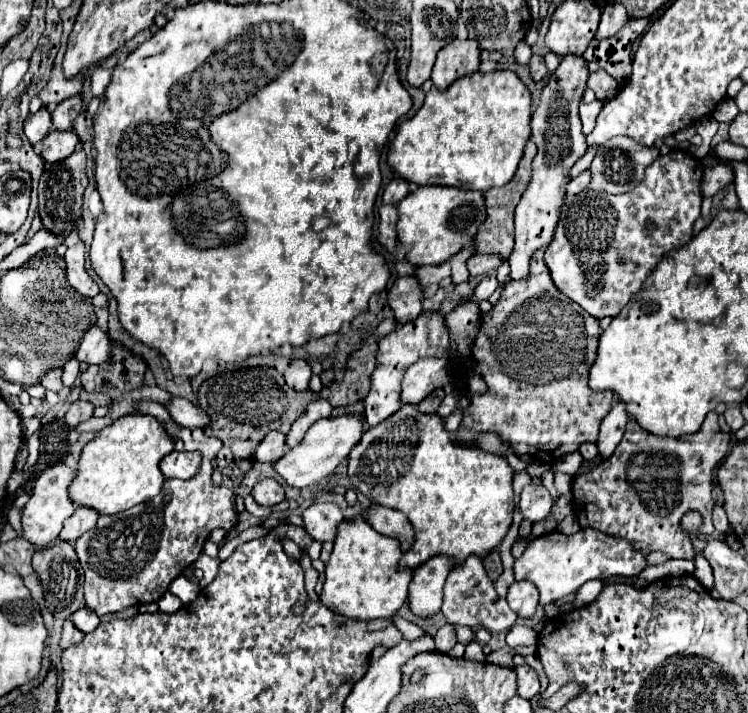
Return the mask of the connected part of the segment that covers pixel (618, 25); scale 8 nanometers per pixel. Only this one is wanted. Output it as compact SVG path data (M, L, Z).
M608 3L602 11L602 19L600 19L600 27L596 37L604 39L604 37L612 37L616 35L628 21L628 13L626 7L618 5L618 3Z

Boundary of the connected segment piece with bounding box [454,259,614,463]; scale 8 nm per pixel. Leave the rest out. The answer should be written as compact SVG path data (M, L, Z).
M532 259L532 261L530 261L530 275L528 275L528 279L508 281L508 283L504 285L500 303L494 307L492 315L484 315L484 317L482 317L480 333L478 333L478 337L476 337L476 341L474 341L474 349L472 349L472 363L476 361L472 373L478 373L478 375L484 377L486 385L488 385L488 391L470 397L472 403L470 403L470 407L464 409L464 419L462 419L460 431L456 431L454 437L456 437L456 439L462 439L462 443L472 443L472 441L474 441L474 435L476 435L478 431L500 433L502 439L506 439L506 441L512 443L512 447L516 449L518 455L542 457L542 459L538 459L538 461L542 461L542 463L554 463L554 461L558 461L562 455L576 451L576 449L580 447L580 443L584 443L584 441L596 441L596 439L598 439L598 433L600 433L600 423L602 423L602 419L608 415L608 411L610 411L610 407L612 407L612 401L614 401L614 393L612 393L612 391L592 391L592 389L588 387L588 371L590 371L592 363L596 361L600 335L602 335L600 321L598 321L596 317L588 315L586 311L582 311L582 307L578 307L578 303L574 303L572 299L566 299L566 295L562 295L562 293L556 289L556 285L552 283L552 277L550 277L550 271L548 271L546 263Z

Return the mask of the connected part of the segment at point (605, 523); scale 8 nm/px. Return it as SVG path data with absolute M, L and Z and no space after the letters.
M710 411L706 415L702 427L696 433L692 433L688 437L680 437L680 439L654 435L654 433L642 429L636 419L632 419L632 421L628 421L626 433L624 433L622 441L618 443L616 451L604 463L600 463L594 471L576 475L574 485L572 485L574 511L576 511L574 515L582 529L594 527L608 535L622 537L636 551L640 551L644 555L648 555L652 551L660 551L672 559L694 559L692 541L680 529L680 517L686 511L696 509L702 513L702 519L704 519L702 533L704 535L714 533L714 525L712 525L714 501L712 501L710 491L712 491L712 483L714 483L714 469L718 467L718 463L722 463L722 459L728 455L728 451L730 451L730 435L720 431L716 411Z

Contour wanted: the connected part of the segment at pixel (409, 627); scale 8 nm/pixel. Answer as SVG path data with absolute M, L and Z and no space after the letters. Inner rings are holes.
M394 615L392 617L392 621L396 623L396 627L402 631L402 635L406 637L406 639L418 639L420 635L424 635L424 629L420 629L418 625L414 625L414 623L410 623L410 621L406 621L406 619L402 619L400 615Z

